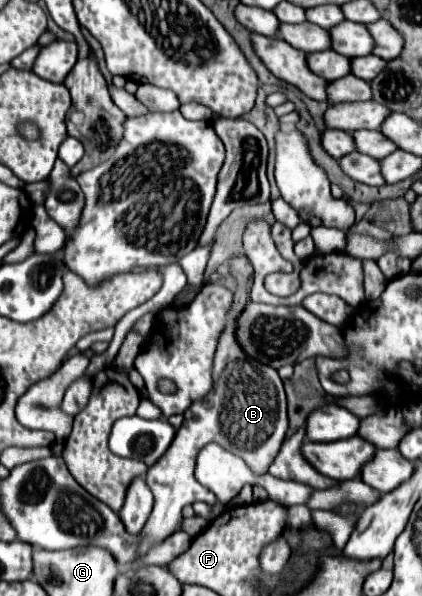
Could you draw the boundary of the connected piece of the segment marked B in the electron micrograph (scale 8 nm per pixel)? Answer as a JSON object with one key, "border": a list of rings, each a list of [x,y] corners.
{"border":[[[238,254],[230,258],[230,276],[236,280],[236,292],[230,312],[226,316],[226,326],[222,330],[214,354],[212,388],[202,400],[192,402],[192,406],[184,412],[184,422],[176,430],[170,450],[146,474],[146,482],[154,494],[154,510],[148,524],[142,530],[144,540],[140,552],[148,550],[148,546],[156,542],[162,542],[180,528],[182,506],[194,504],[198,500],[210,506],[216,504],[215,495],[206,492],[206,488],[194,478],[196,456],[206,444],[216,442],[220,446],[226,446],[230,452],[240,454],[240,458],[252,470],[264,474],[268,472],[272,458],[276,458],[284,442],[288,430],[288,416],[286,416],[286,394],[282,380],[274,368],[254,362],[250,356],[246,356],[246,352],[236,340],[236,318],[240,316],[240,312],[244,312],[244,306],[250,302],[246,282],[252,276],[252,272],[254,270],[248,258]]]}

